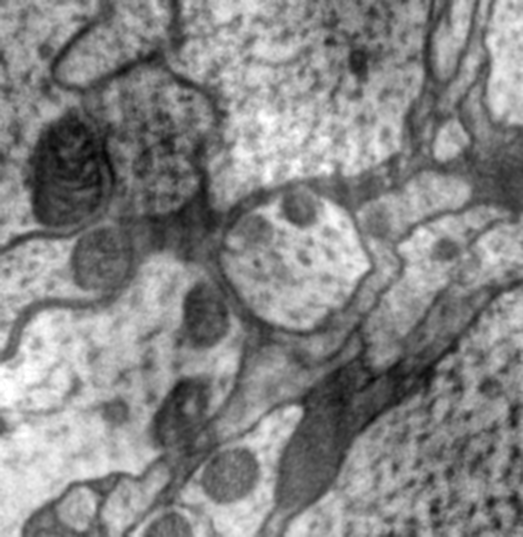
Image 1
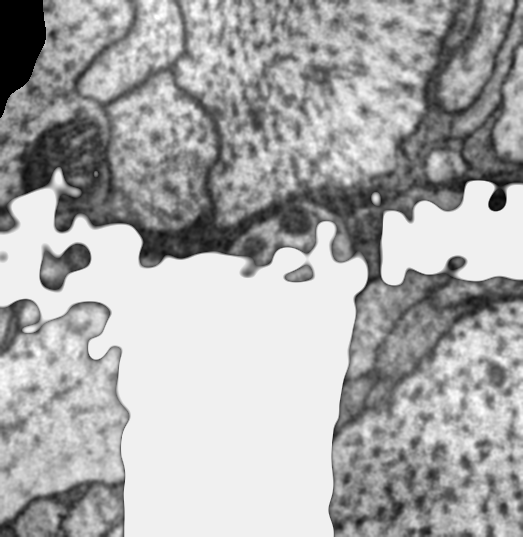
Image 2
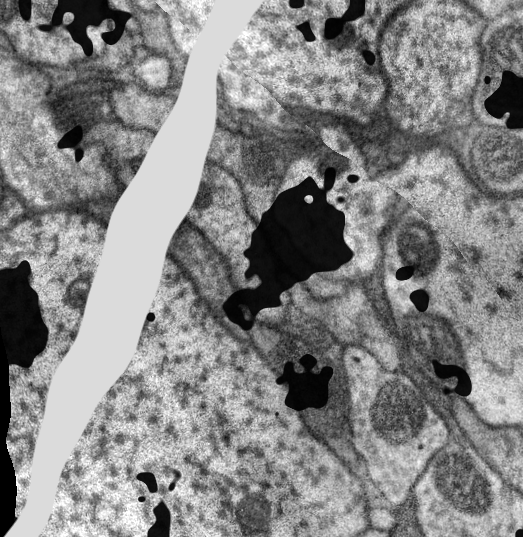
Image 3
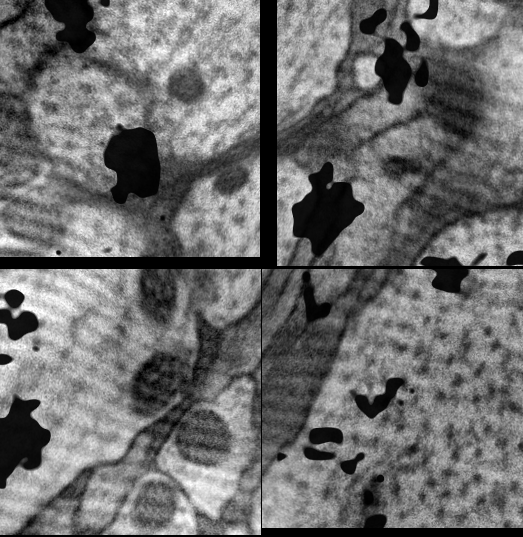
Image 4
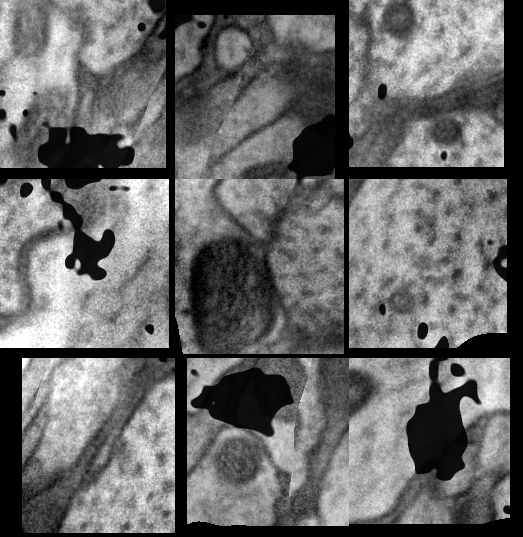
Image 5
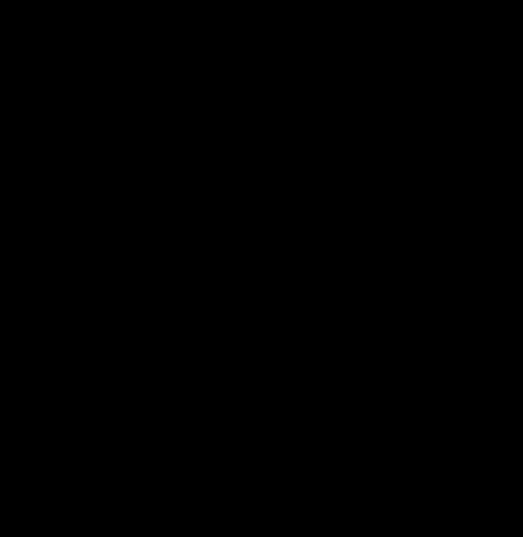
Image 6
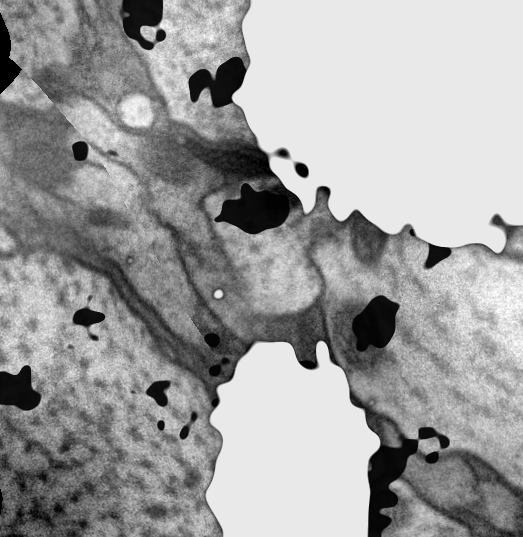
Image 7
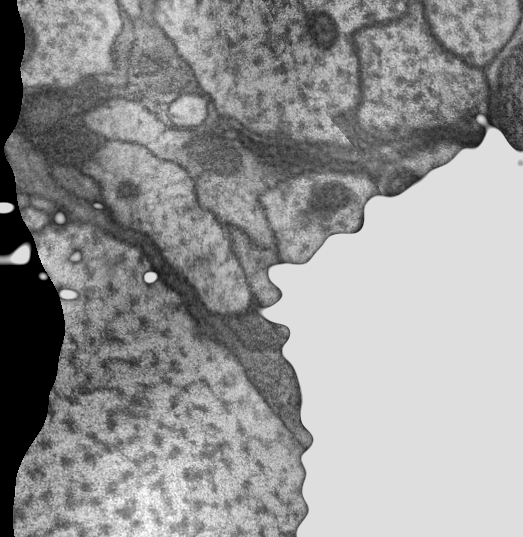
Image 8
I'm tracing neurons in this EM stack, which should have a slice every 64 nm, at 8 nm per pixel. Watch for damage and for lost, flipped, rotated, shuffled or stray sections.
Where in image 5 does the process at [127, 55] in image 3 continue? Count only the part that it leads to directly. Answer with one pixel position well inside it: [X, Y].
[267, 52]

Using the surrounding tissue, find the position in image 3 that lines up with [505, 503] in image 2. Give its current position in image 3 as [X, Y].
[116, 440]

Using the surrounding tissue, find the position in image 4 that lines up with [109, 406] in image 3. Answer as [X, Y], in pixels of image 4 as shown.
[499, 359]

